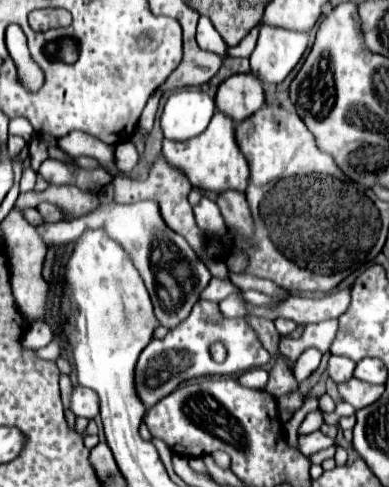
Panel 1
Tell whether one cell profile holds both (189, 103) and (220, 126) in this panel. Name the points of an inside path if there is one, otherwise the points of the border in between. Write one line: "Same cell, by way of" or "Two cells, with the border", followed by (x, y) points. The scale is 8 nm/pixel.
Two cells, with the border (173, 141), (188, 141), (192, 140), (193, 137), (200, 136), (201, 133), (205, 132), (205, 129), (208, 129), (209, 123), (212, 121), (216, 111)

